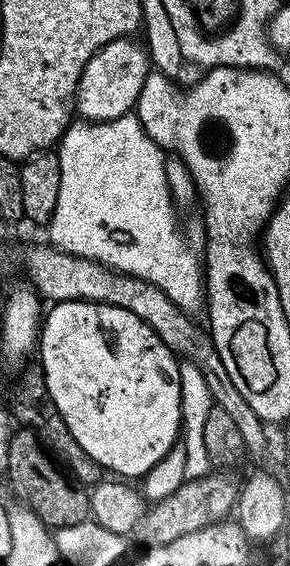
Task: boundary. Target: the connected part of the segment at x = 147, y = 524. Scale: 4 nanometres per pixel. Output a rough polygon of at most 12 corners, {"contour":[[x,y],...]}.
{"contour":[[228,471],[185,479],[153,501],[131,536],[141,546],[174,543],[223,521],[241,482]]}

